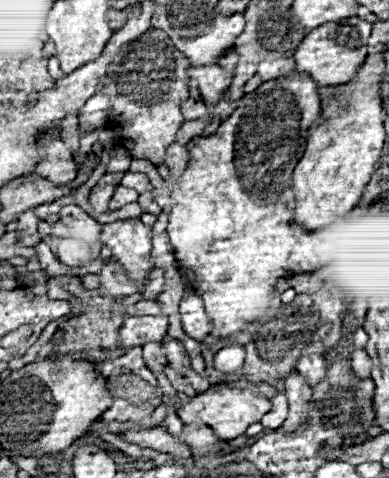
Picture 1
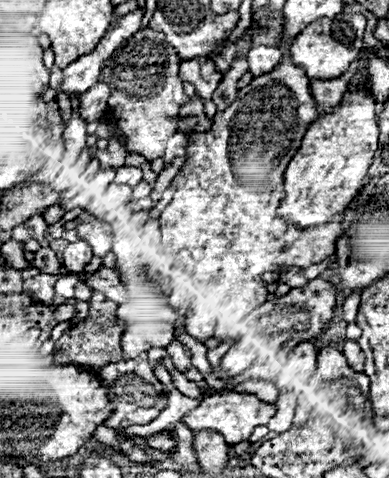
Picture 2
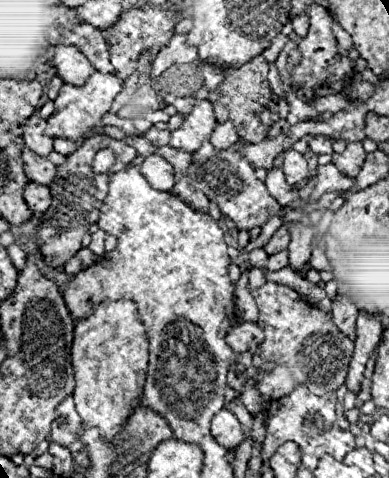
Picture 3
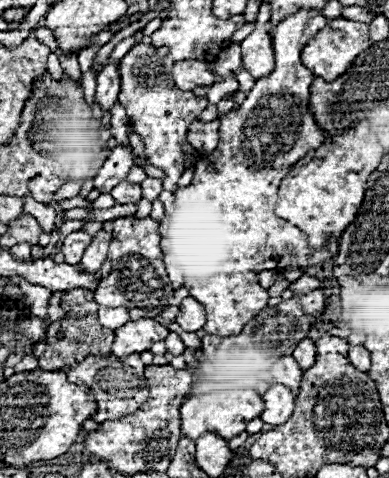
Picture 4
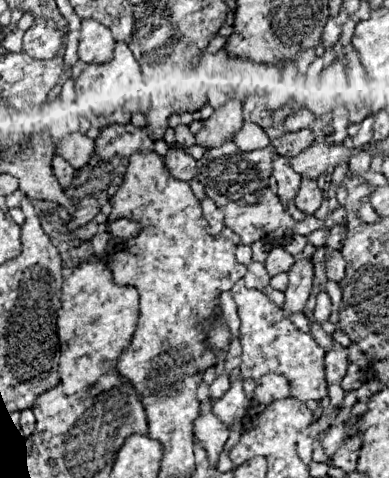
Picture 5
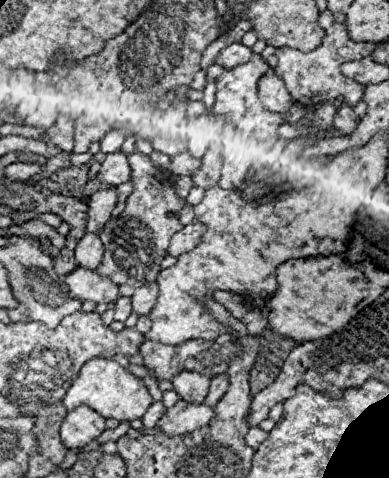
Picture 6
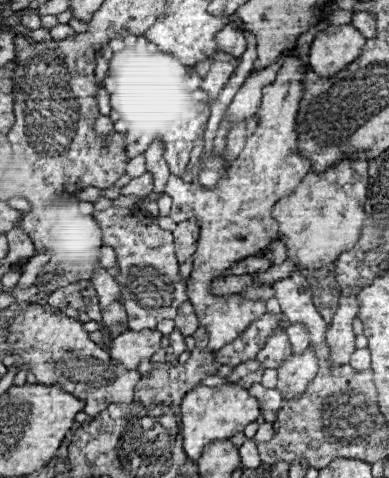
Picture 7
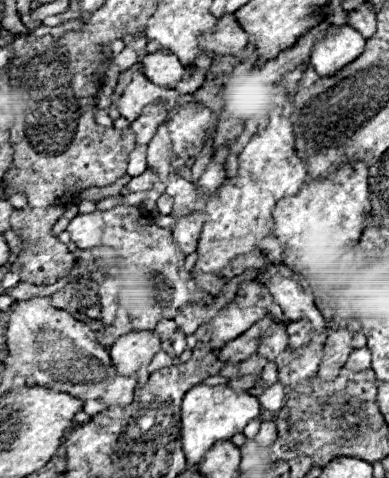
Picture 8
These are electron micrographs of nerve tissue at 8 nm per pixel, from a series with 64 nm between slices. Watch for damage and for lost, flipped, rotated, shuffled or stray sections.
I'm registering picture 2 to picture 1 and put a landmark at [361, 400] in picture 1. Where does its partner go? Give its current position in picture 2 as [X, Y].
[354, 397]

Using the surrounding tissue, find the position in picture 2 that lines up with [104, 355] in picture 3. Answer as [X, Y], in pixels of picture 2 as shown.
[326, 182]

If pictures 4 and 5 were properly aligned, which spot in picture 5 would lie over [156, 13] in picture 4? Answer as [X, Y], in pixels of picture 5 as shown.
[315, 438]

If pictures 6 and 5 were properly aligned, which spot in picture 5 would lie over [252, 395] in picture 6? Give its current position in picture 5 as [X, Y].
[43, 202]

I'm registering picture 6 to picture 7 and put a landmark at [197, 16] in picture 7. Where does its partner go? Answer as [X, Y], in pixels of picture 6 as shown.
[329, 64]

